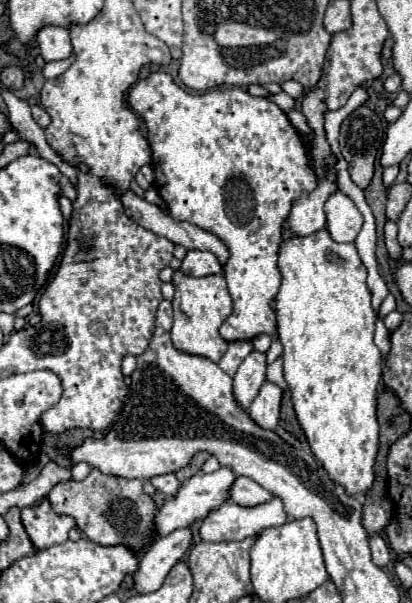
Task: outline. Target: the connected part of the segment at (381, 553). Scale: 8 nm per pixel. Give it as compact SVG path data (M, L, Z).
M372 535L372 537L370 537L370 549L372 549L372 561L374 561L378 567L384 567L384 565L390 561L390 549L388 549L384 537Z

